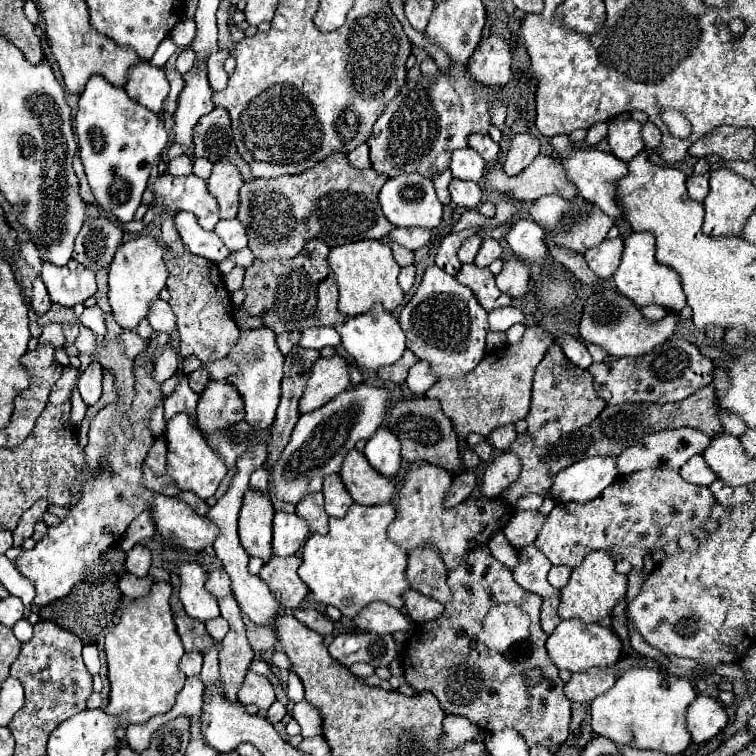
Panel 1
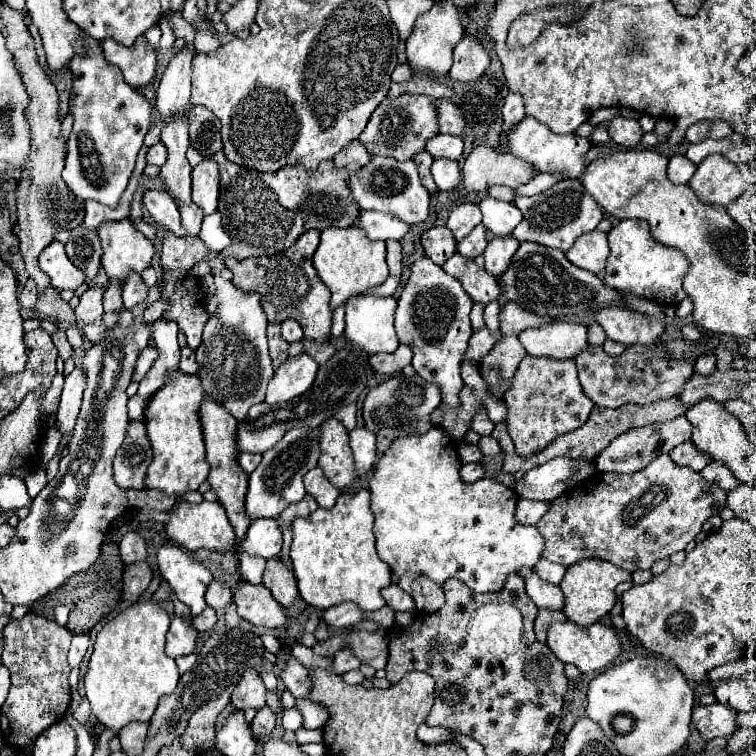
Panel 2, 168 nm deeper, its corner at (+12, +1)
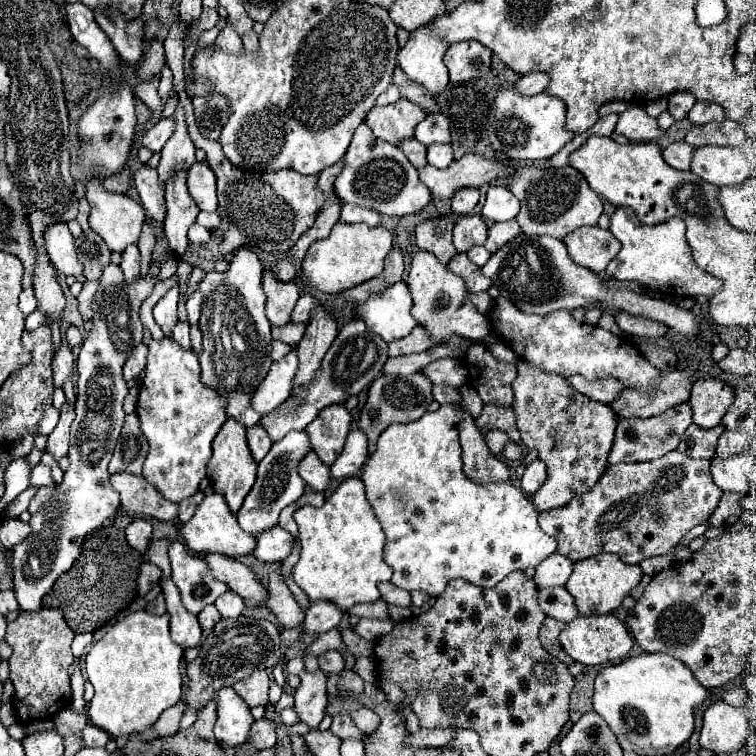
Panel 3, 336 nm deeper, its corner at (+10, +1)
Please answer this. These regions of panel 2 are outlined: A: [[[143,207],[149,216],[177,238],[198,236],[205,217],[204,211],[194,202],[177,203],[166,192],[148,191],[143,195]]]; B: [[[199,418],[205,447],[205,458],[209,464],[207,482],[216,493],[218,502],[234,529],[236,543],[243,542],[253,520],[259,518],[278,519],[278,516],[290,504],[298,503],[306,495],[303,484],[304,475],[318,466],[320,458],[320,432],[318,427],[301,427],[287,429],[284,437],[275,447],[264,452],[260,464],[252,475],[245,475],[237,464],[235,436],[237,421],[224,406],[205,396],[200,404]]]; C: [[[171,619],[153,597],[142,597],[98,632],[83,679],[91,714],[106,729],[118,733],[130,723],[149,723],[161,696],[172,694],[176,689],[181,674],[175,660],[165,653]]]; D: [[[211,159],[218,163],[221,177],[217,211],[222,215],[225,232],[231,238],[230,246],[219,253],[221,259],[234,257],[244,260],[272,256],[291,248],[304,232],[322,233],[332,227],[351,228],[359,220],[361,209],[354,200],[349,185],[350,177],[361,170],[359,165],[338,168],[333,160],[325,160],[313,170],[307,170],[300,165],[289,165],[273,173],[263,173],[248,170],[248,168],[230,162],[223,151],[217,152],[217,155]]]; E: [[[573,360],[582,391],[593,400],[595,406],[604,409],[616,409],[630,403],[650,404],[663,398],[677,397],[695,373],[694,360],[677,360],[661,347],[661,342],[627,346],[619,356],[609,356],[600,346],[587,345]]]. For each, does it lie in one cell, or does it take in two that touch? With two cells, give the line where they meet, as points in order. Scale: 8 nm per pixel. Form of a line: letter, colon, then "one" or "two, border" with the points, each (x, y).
A: two, border (177, 203), (180, 221), (189, 234)
B: two, border (249, 475), (244, 493), (244, 508), (252, 521)
C: one
D: one
E: one

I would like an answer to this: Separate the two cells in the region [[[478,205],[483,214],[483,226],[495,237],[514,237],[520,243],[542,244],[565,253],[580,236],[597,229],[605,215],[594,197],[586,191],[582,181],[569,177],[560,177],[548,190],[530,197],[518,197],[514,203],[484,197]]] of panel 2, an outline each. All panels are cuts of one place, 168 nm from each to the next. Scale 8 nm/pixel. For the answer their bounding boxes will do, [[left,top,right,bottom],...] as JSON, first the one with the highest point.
[[512,177,604,253],[478,197,522,237]]

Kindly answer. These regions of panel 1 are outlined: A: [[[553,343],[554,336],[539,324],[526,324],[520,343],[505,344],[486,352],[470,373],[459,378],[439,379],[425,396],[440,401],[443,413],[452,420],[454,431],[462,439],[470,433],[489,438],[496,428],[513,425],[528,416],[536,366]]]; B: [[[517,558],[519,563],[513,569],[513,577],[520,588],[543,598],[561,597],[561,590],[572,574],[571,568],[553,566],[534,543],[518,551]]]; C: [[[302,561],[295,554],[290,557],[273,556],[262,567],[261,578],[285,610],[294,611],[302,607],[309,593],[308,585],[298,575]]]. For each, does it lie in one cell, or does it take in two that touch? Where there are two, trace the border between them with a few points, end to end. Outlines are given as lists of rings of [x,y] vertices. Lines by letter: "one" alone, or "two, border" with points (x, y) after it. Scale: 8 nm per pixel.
A: one
B: two, border (553, 566), (548, 571), (547, 580), (552, 585), (561, 589)
C: one

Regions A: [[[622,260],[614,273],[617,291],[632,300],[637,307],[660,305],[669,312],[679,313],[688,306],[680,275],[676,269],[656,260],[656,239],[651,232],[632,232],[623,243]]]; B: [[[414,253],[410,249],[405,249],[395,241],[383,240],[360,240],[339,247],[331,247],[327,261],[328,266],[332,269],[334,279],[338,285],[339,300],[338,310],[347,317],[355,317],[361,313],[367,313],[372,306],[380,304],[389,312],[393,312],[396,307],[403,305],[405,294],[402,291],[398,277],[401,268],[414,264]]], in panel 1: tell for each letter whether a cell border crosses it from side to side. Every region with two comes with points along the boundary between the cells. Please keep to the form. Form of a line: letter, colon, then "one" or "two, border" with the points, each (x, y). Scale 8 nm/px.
A: one
B: two, border (389, 241), (388, 244), (391, 248), (393, 259), (400, 268)

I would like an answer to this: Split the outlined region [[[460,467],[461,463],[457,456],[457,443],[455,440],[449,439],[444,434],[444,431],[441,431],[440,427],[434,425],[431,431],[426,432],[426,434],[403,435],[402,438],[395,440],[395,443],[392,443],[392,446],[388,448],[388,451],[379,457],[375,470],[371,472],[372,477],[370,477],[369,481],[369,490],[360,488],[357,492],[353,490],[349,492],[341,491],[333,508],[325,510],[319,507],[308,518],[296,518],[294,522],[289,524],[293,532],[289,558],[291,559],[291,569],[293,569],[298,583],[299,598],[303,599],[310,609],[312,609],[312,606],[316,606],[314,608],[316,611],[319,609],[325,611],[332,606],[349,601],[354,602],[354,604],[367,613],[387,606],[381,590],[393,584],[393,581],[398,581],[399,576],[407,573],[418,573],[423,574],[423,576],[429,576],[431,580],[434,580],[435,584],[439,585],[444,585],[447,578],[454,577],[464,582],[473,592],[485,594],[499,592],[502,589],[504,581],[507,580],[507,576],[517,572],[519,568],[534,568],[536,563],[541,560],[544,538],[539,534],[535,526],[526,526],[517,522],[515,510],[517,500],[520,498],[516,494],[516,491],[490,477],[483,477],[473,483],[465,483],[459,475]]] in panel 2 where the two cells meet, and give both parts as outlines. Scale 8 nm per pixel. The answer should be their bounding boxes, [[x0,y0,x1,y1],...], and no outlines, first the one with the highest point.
[[369,425,544,594],[289,488,393,613]]

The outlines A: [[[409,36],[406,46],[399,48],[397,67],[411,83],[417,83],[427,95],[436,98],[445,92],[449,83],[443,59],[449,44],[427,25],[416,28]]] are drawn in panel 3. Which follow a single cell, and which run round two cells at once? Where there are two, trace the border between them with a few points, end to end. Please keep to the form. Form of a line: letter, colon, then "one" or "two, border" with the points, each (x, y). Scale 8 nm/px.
A: one

